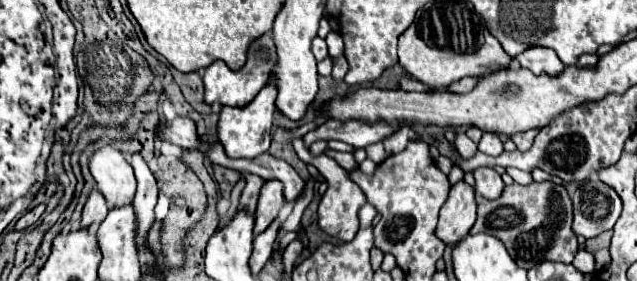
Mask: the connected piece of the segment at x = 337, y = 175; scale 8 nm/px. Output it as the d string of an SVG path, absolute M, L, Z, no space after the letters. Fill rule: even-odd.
M295 139L293 147L305 163L311 163L319 169L319 173L325 177L325 181L329 185L323 199L321 199L321 205L319 205L319 227L325 233L329 233L331 237L337 237L341 241L351 241L359 229L359 209L365 205L365 193L361 193L361 187L357 187L357 183L349 177L349 171L343 169L335 159L331 159L327 155L311 157L309 149L305 149L301 139Z

